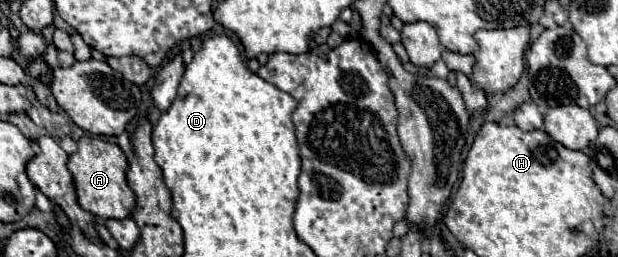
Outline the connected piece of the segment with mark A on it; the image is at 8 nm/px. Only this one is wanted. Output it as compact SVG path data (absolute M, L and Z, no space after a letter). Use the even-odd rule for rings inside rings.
M82 136L78 140L78 152L68 158L68 170L74 176L78 204L98 218L130 218L136 208L136 196L126 184L128 162L124 152L116 144L108 144L100 138Z

